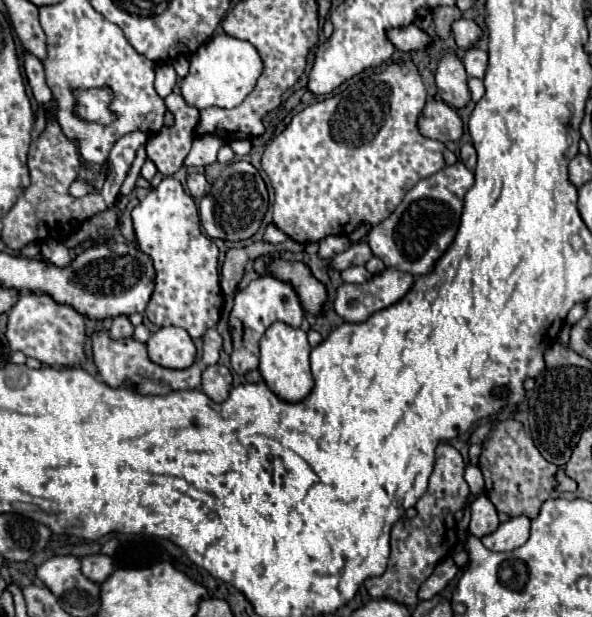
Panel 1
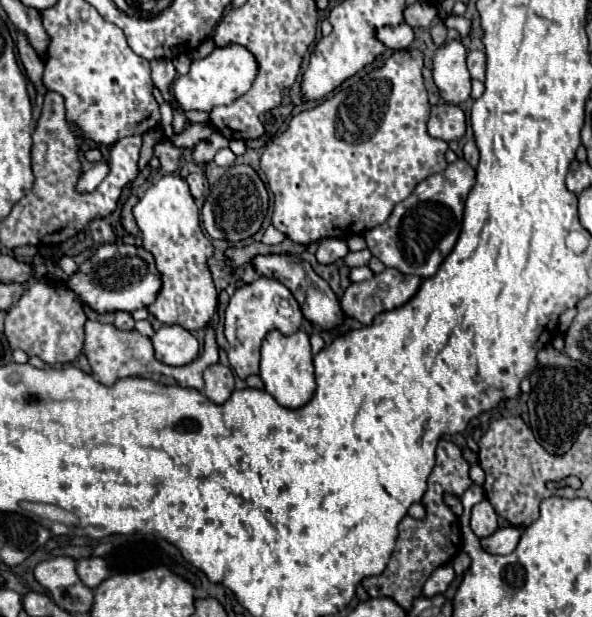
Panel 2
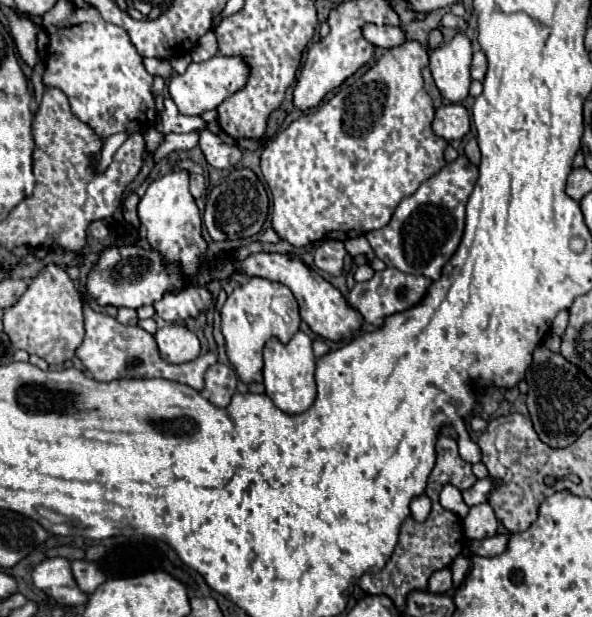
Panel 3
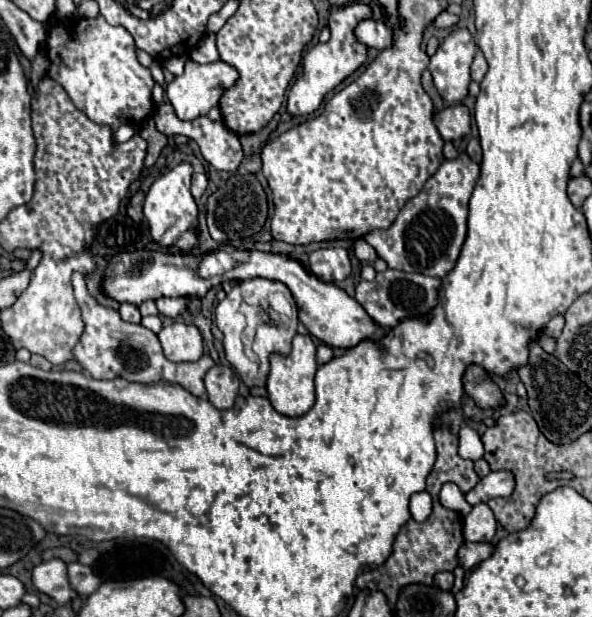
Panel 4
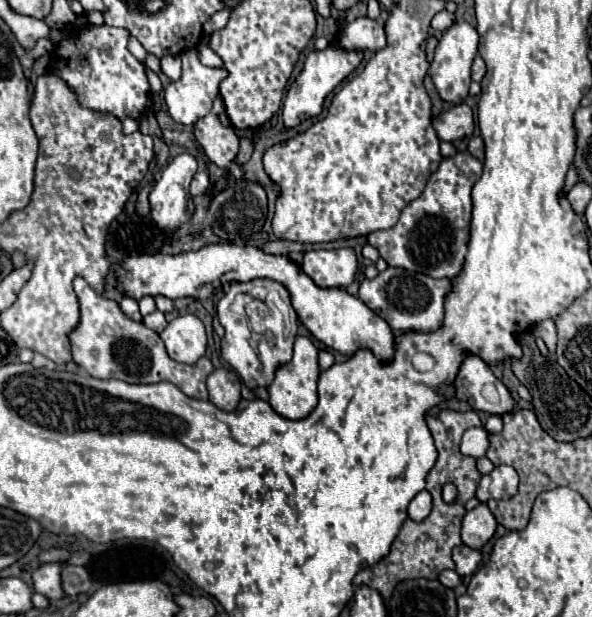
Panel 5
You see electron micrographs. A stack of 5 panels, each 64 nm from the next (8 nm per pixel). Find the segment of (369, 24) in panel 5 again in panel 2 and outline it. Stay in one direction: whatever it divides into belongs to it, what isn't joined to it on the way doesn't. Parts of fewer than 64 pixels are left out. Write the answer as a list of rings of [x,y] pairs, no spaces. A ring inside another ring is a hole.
[[[400,24],[400,26],[386,26],[382,30],[378,30],[376,34],[388,48],[392,50],[406,50],[410,48],[410,44],[416,40],[414,28],[408,24]]]

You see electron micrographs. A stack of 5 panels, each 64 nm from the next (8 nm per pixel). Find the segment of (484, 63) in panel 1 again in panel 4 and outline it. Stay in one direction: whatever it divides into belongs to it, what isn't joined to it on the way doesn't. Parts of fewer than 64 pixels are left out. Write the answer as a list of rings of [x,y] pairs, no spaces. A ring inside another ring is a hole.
[[[478,50],[478,52],[476,52],[476,56],[474,56],[474,62],[472,62],[472,80],[480,82],[480,80],[484,78],[486,70],[488,70],[488,62],[486,62],[484,54]]]

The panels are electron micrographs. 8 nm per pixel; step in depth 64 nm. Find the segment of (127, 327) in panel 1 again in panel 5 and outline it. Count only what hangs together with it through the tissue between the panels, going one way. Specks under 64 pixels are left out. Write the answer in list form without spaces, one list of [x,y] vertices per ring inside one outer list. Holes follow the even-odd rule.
[[[124,296],[124,298],[122,298],[122,302],[120,302],[120,308],[122,308],[122,312],[124,312],[124,316],[126,316],[126,318],[136,320],[136,322],[140,322],[140,320],[142,320],[142,314],[140,314],[140,310],[138,310],[138,302],[136,302],[136,300],[132,300],[132,298]]]

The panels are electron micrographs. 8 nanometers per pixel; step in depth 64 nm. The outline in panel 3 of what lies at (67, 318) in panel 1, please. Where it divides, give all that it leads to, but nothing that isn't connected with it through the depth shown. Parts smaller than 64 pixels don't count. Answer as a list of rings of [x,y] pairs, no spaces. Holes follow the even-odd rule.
[[[46,266],[44,272],[32,280],[22,298],[4,312],[4,332],[8,334],[12,346],[44,358],[52,366],[74,358],[76,348],[84,340],[82,302],[58,302],[58,296],[74,296],[74,284],[64,268]]]

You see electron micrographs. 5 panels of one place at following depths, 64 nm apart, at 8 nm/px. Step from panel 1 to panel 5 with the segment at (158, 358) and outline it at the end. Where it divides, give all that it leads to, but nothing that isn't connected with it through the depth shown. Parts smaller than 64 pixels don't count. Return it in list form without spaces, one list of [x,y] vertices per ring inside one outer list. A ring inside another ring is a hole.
[[[194,314],[174,318],[160,338],[166,344],[168,356],[176,362],[194,364],[206,352],[206,330]]]

